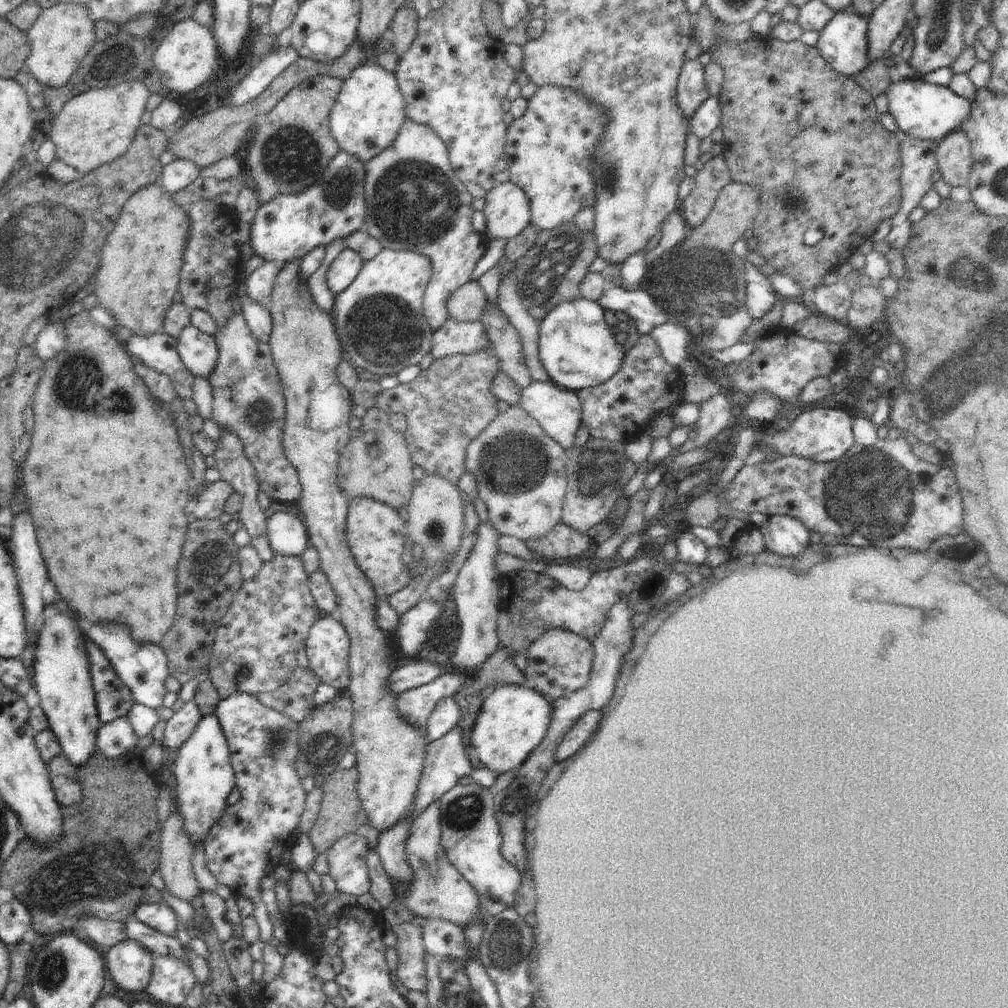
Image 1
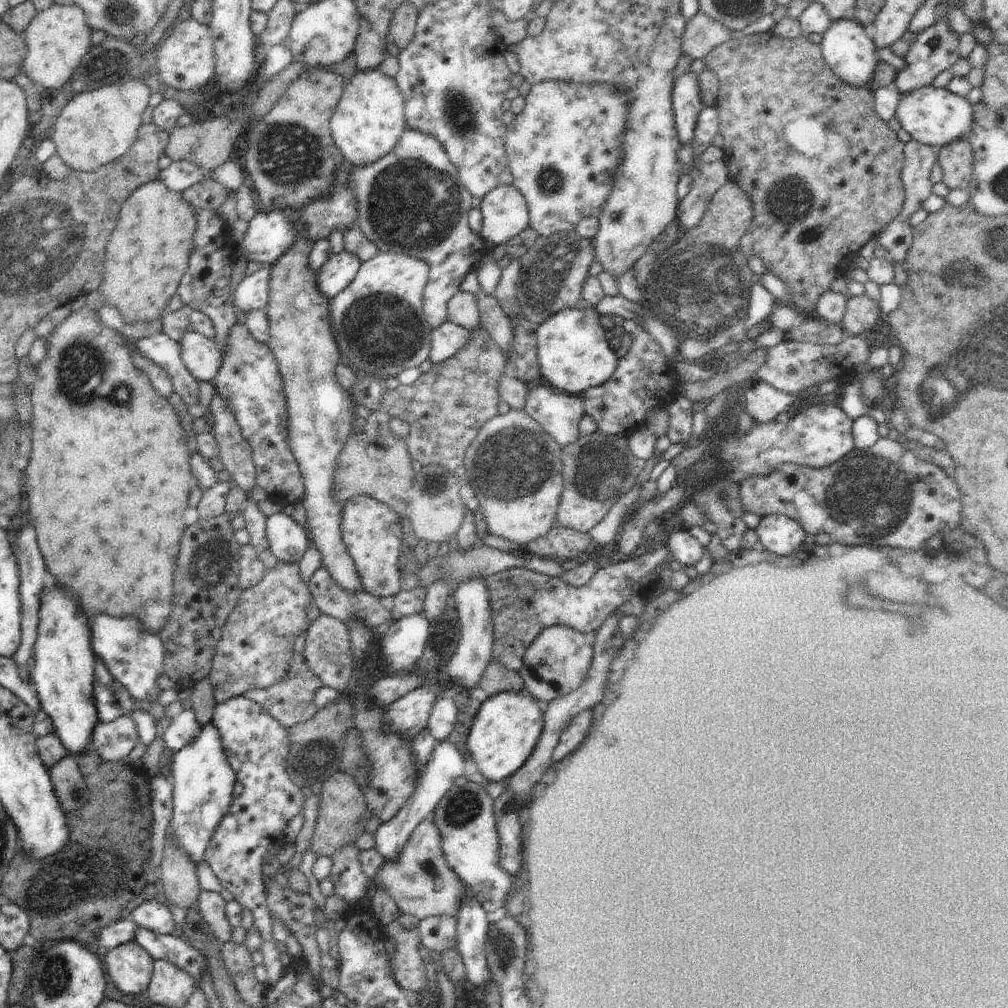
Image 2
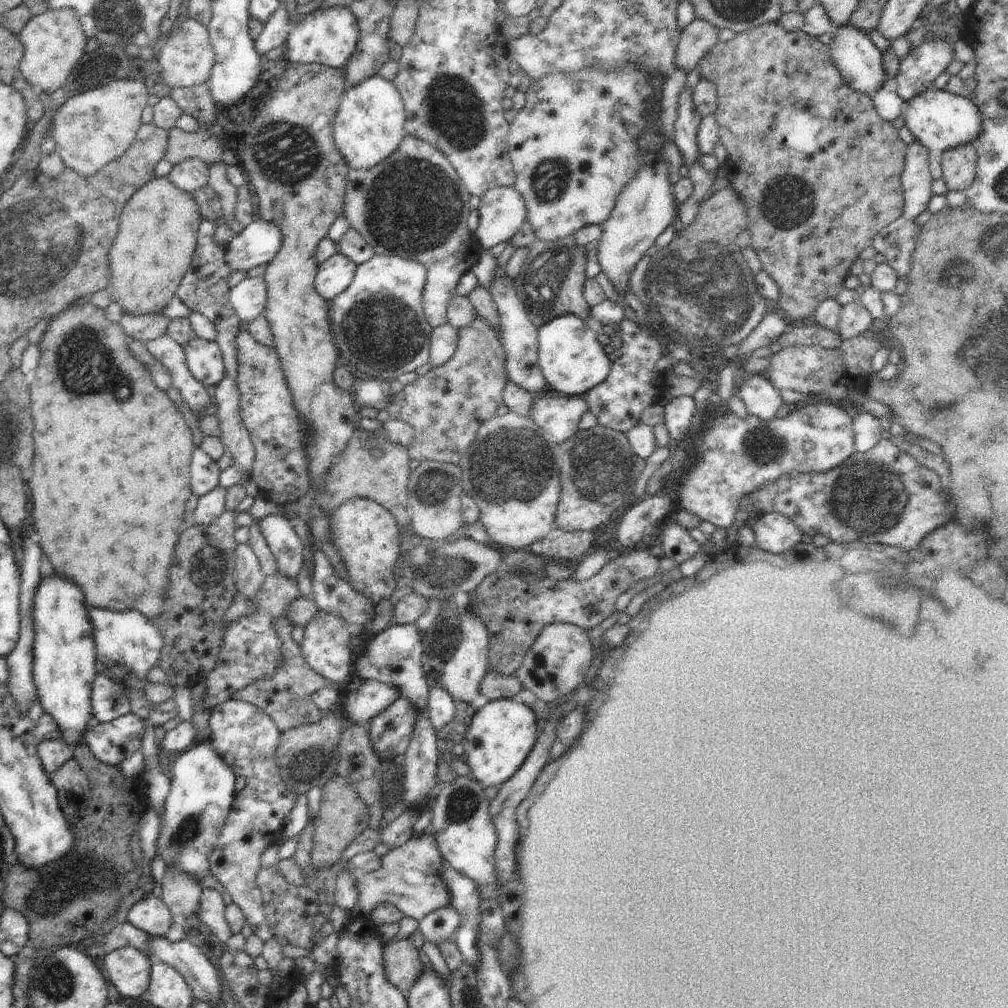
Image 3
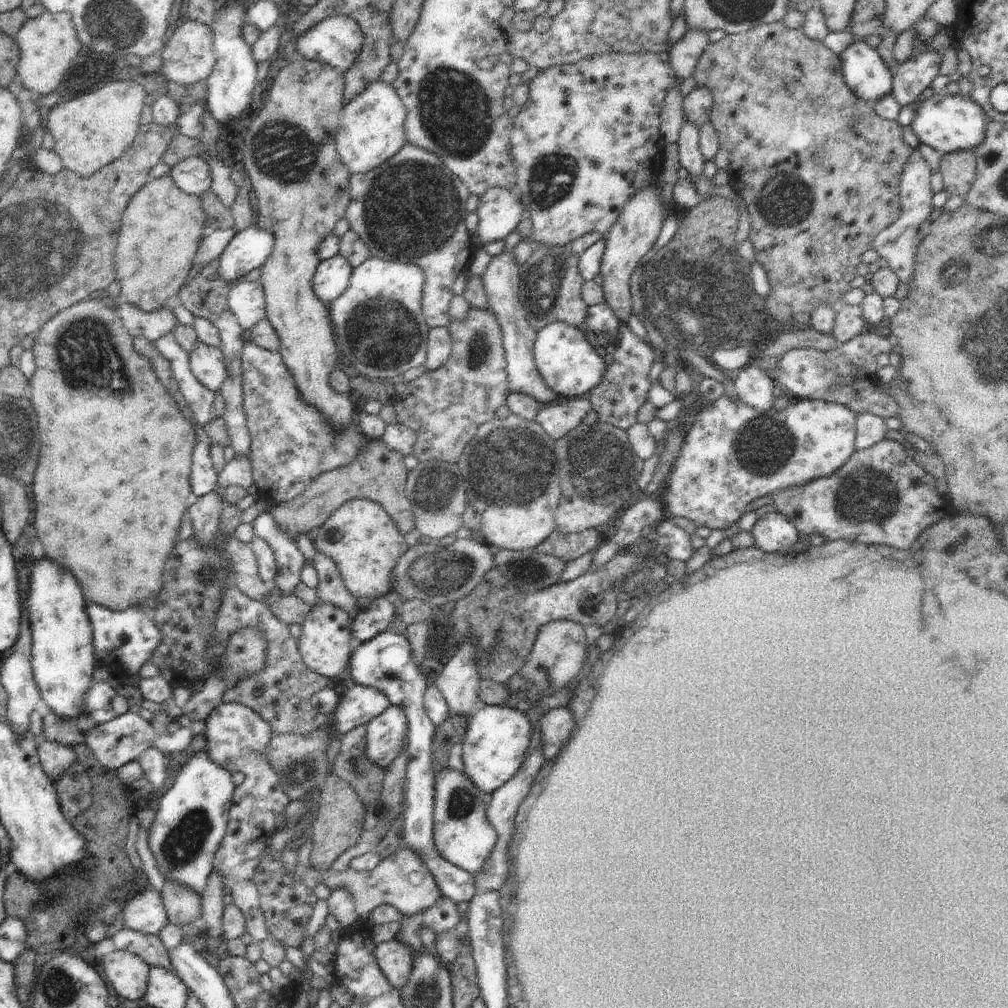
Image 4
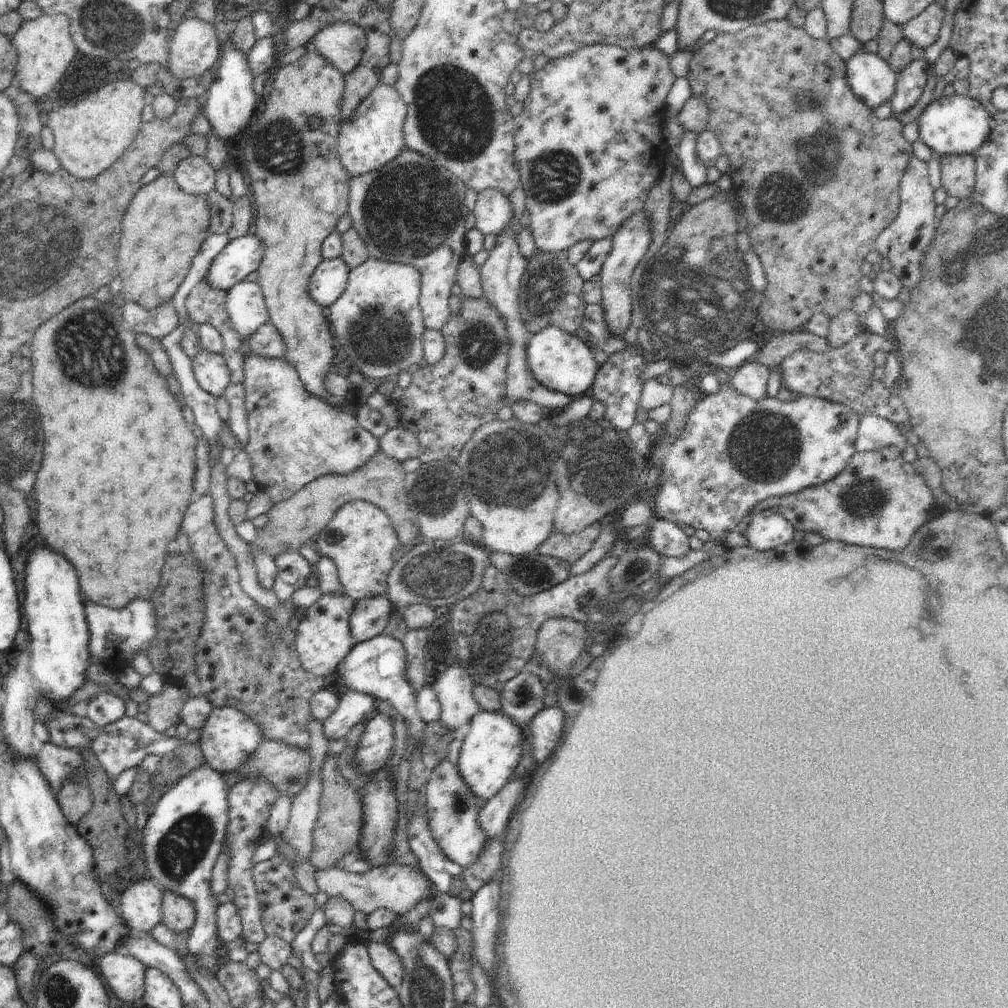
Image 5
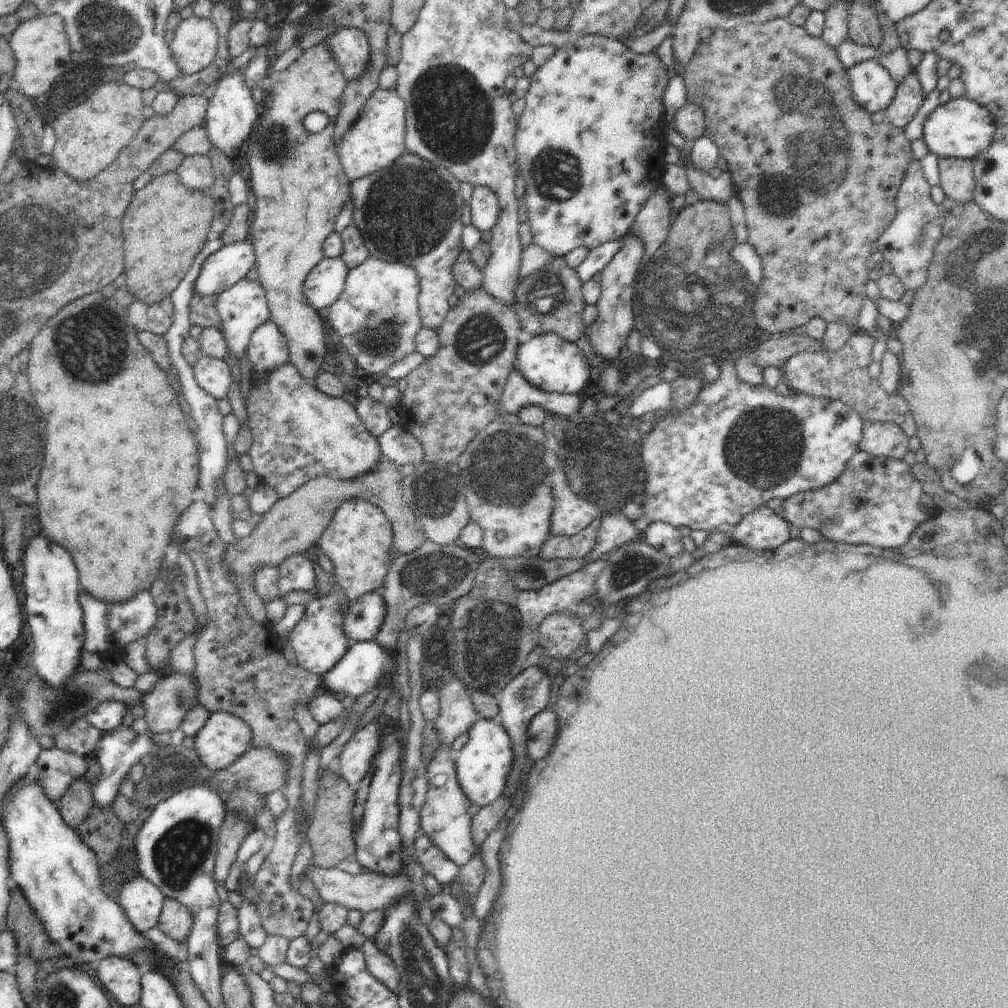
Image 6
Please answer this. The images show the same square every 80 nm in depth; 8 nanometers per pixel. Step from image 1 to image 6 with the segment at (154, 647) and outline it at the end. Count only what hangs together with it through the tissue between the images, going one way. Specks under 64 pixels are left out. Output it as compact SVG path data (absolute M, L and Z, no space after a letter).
M144 590L122 604L100 602L90 594L80 594L80 604L83 608L85 622L84 649L96 654L97 659L124 657L124 648L129 642L147 638L157 623L157 608L151 591Z

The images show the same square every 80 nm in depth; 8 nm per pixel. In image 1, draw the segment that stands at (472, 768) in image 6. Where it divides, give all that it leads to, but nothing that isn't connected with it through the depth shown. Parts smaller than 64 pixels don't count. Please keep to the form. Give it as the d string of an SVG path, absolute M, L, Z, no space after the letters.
M504 685L494 689L481 705L475 720L471 745L487 769L501 775L515 771L542 742L551 721L551 700L525 685Z

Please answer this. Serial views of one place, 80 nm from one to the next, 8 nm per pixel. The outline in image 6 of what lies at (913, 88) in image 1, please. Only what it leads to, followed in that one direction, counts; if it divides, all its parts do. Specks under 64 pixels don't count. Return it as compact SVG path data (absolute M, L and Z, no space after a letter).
M966 97L950 99L946 104L938 105L928 117L923 129L923 137L929 152L940 158L975 160L980 153L988 150L997 129L996 117L980 103Z

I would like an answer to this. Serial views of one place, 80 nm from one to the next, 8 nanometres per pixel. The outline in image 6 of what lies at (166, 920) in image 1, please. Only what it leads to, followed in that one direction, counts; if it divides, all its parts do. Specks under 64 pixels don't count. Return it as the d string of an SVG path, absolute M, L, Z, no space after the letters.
M140 876L124 885L116 901L124 909L133 927L142 933L157 926L165 899L155 884Z

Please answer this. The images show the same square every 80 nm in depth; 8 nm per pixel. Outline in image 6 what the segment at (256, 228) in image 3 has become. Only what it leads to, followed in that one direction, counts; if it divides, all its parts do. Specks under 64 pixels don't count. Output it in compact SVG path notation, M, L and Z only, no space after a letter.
M248 240L222 245L208 256L195 280L195 294L215 296L234 286L254 266L256 260L253 244Z

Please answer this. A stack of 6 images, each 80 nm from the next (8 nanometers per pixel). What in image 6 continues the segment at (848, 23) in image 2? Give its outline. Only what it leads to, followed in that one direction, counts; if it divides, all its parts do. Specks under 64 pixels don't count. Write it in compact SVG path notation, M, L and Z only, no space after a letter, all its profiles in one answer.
M878 58L863 61L847 71L855 101L870 114L887 110L896 94L897 84L890 73L878 62Z

